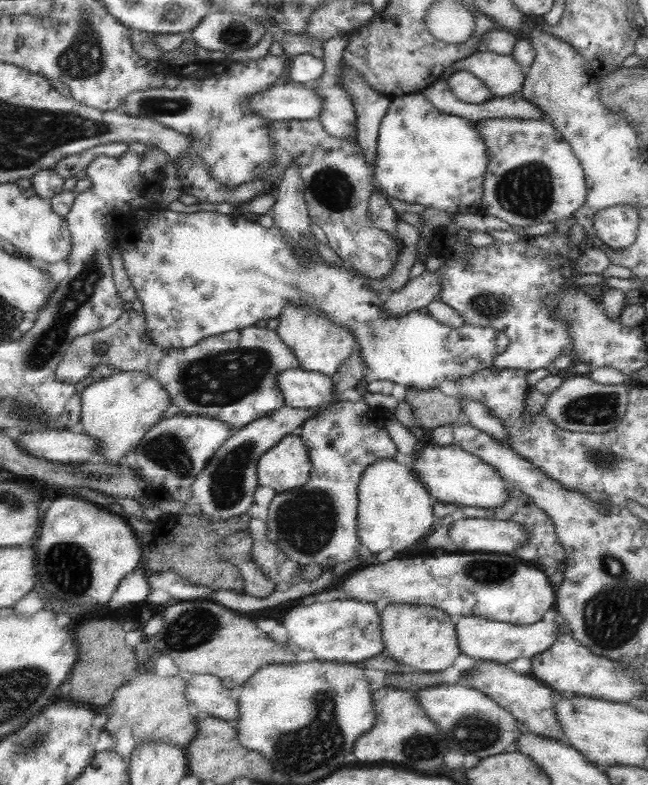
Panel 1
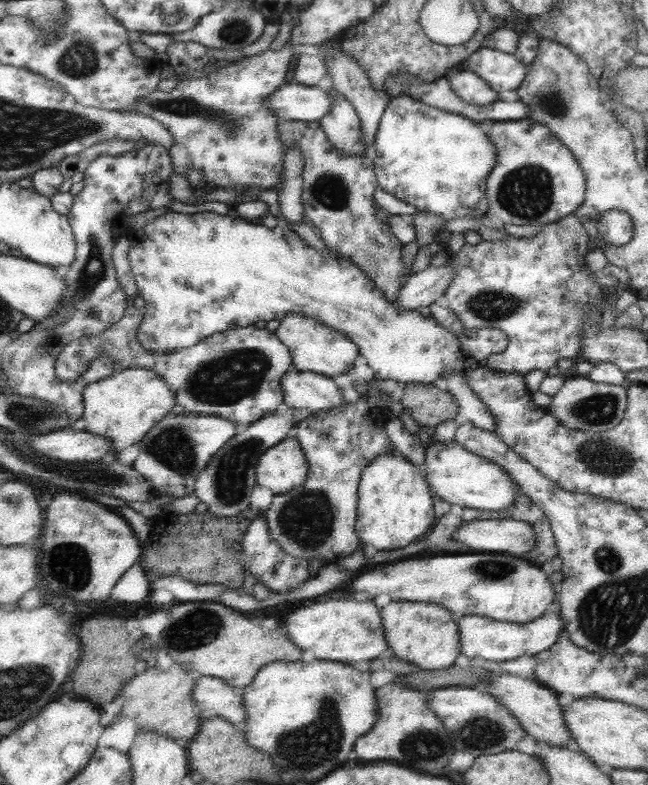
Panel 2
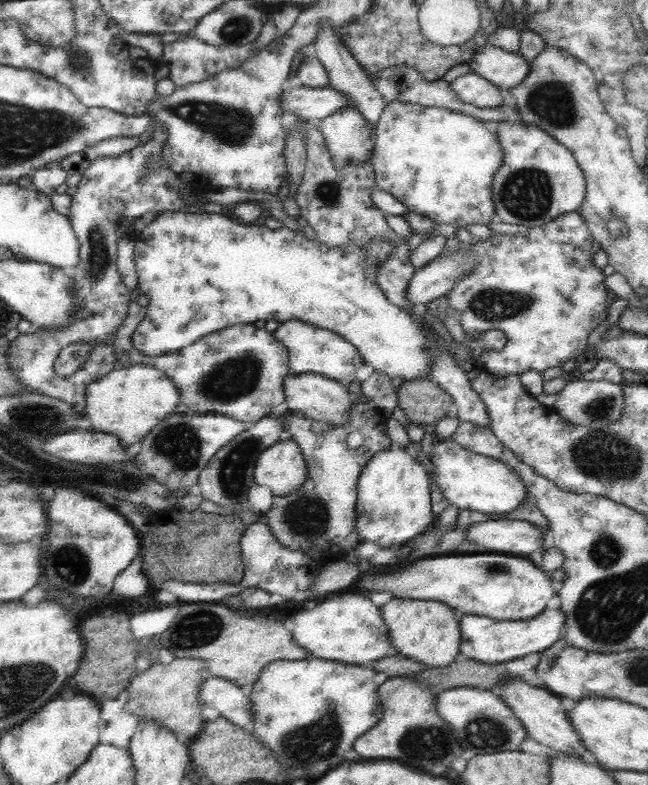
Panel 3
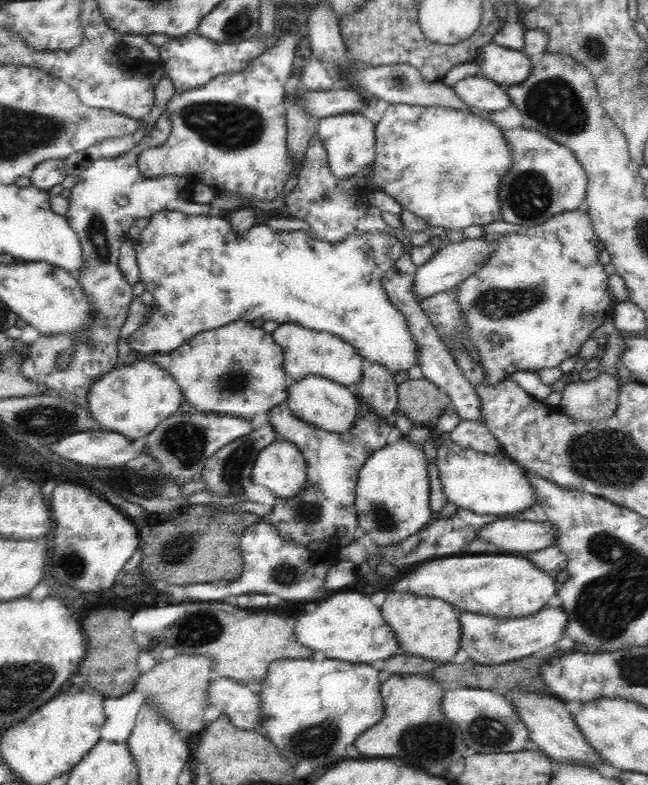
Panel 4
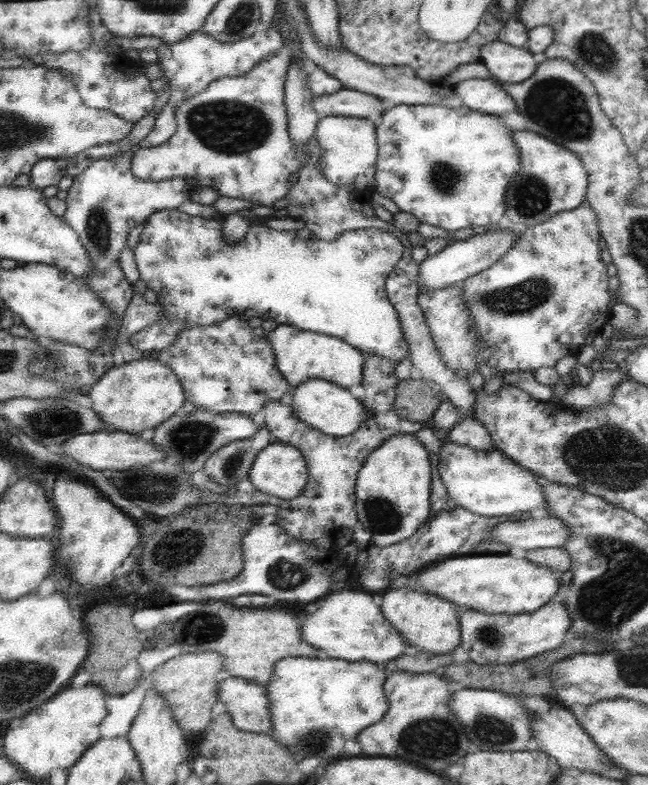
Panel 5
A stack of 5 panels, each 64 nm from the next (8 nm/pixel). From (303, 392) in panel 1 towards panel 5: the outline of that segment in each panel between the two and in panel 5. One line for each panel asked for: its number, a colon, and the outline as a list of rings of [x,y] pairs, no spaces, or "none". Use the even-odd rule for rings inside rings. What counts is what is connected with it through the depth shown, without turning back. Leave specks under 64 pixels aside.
2: [[[289,370],[281,378],[283,404],[289,410],[301,410],[309,416],[325,414],[331,410],[345,410],[345,400],[335,386],[333,378],[321,374],[305,374]]]
3: [[[299,374],[293,378],[287,376],[287,380],[285,380],[285,404],[287,404],[287,412],[301,414],[303,418],[327,424],[331,428],[339,428],[347,420],[351,408],[355,406],[349,398],[349,390],[345,390],[339,382],[329,380],[325,376],[319,376],[319,374]]]
4: [[[307,376],[303,380],[291,382],[287,390],[287,406],[289,406],[289,412],[295,414],[299,420],[331,434],[345,434],[347,430],[351,430],[353,422],[361,412],[361,400],[353,396],[347,390],[347,386],[341,386],[337,382],[331,382],[319,376]]]
5: [[[309,380],[309,382],[303,382],[301,386],[295,386],[291,410],[309,428],[319,430],[333,438],[343,438],[353,434],[357,428],[361,428],[361,424],[369,416],[369,412],[361,406],[359,400],[355,400],[345,388],[327,380]]]

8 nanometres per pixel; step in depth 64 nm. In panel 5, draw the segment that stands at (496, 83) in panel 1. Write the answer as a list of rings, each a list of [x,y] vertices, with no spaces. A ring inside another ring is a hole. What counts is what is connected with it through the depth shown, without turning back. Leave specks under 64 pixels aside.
[[[495,40],[481,46],[479,62],[487,68],[489,76],[499,82],[523,82],[535,72],[539,58],[535,58],[525,46],[515,48]]]

